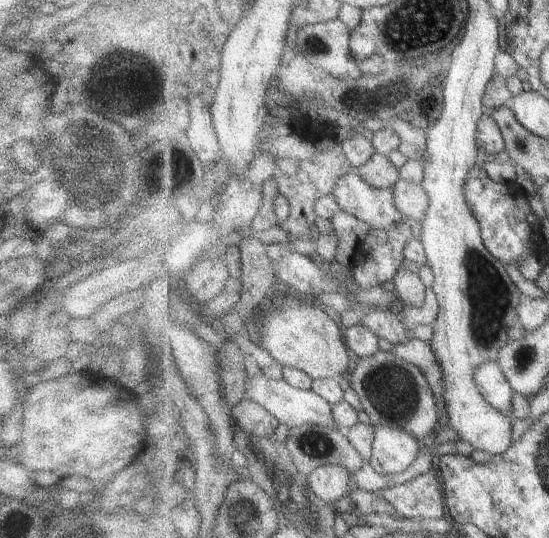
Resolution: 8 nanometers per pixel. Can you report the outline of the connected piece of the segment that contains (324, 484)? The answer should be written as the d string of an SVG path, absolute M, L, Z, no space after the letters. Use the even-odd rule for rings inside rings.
M326 465L307 476L308 486L319 498L332 504L349 494L352 473L343 466Z

